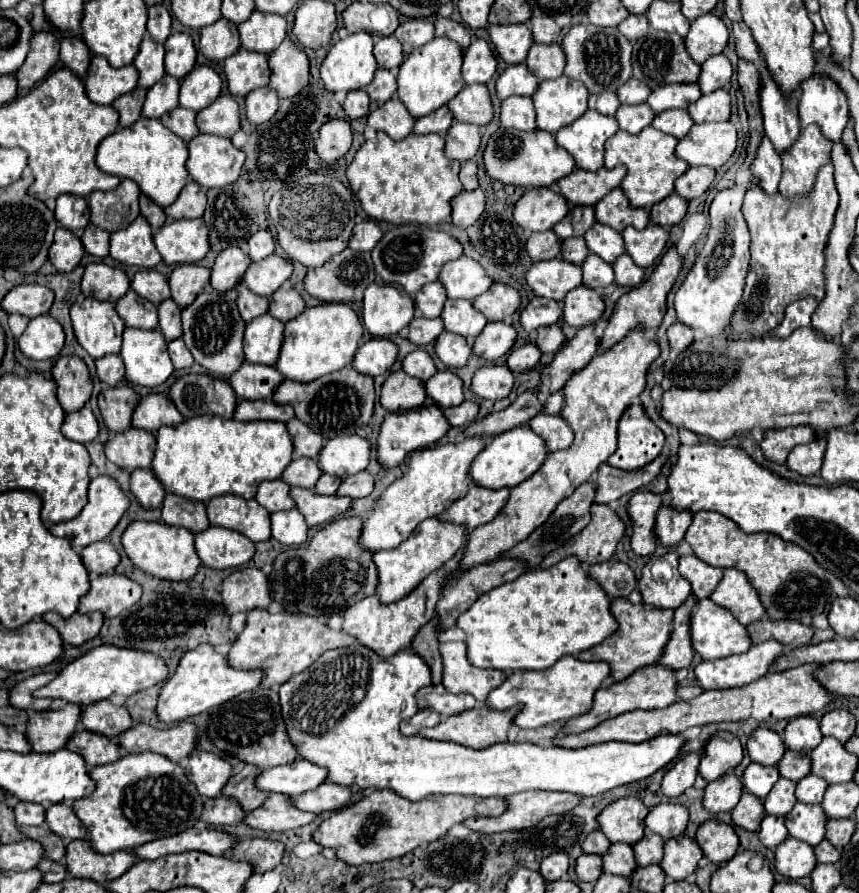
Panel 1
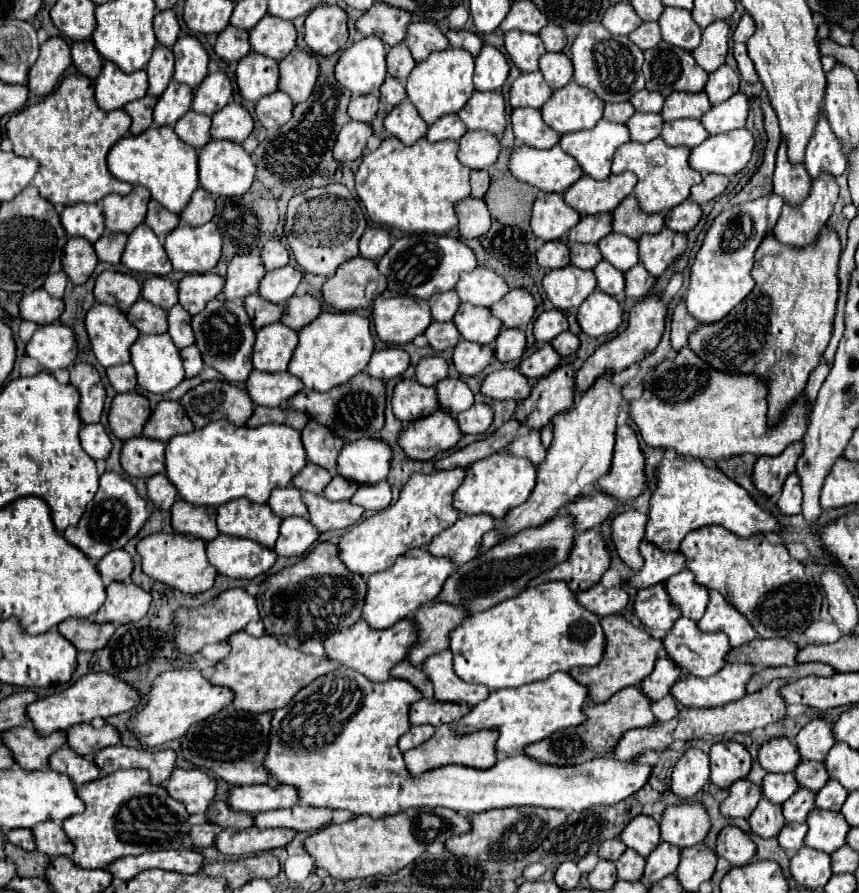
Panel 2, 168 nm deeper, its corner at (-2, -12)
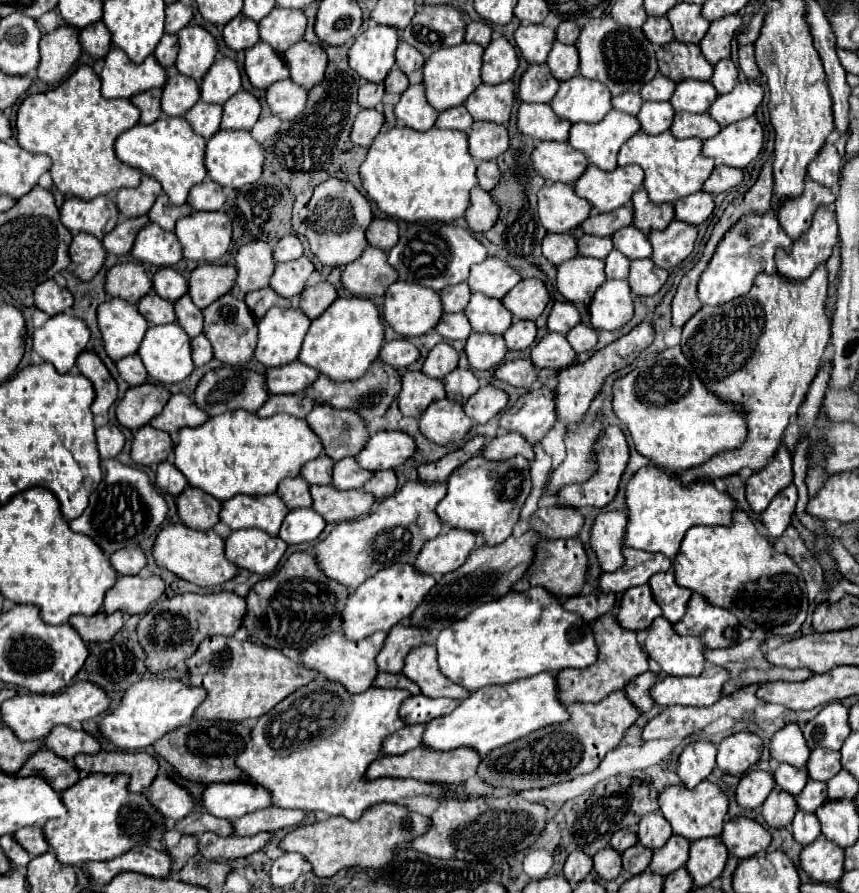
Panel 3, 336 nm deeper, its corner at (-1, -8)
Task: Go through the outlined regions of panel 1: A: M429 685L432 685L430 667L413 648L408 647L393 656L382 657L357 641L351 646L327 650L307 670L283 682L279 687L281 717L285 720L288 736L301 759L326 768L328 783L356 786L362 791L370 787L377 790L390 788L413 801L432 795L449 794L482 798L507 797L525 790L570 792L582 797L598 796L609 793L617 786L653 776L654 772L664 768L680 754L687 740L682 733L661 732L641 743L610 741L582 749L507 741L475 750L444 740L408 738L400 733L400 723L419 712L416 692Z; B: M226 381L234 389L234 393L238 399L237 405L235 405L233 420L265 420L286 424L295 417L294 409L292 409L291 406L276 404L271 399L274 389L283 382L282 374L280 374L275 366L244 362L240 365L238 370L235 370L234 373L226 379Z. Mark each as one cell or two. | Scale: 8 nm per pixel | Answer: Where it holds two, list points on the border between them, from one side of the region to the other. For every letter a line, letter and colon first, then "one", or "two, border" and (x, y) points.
A: one
B: two, border (270, 399), (254, 399), (238, 400)

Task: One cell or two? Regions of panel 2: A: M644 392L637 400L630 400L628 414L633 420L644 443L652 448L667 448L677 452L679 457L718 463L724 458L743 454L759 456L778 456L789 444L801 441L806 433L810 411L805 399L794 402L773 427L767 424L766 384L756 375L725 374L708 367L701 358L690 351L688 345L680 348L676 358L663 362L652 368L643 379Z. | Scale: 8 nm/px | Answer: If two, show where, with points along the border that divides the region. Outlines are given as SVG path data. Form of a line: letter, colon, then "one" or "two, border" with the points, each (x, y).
A: one

